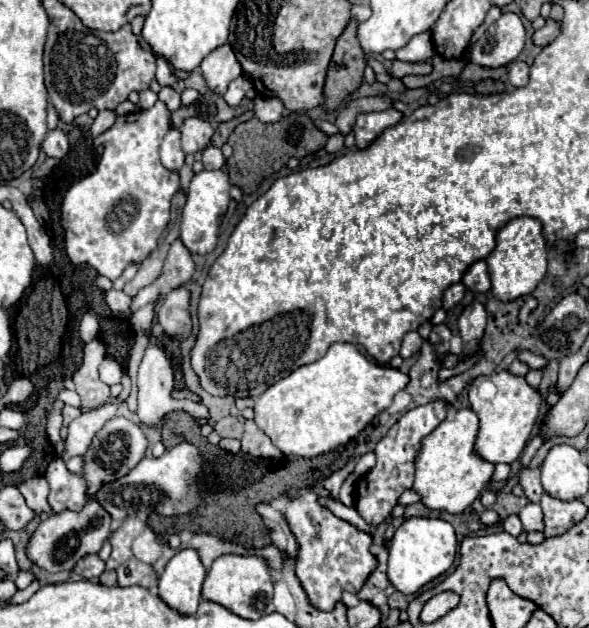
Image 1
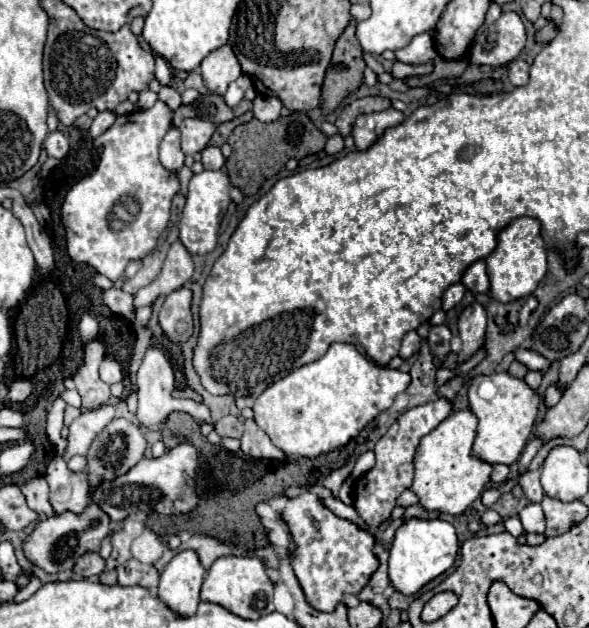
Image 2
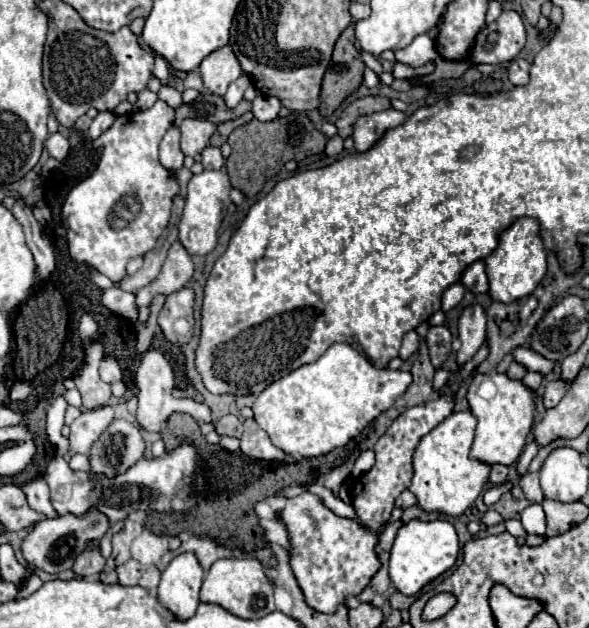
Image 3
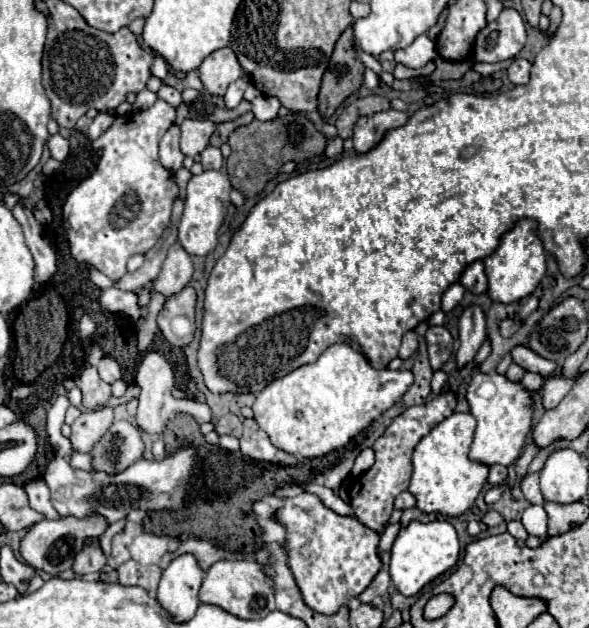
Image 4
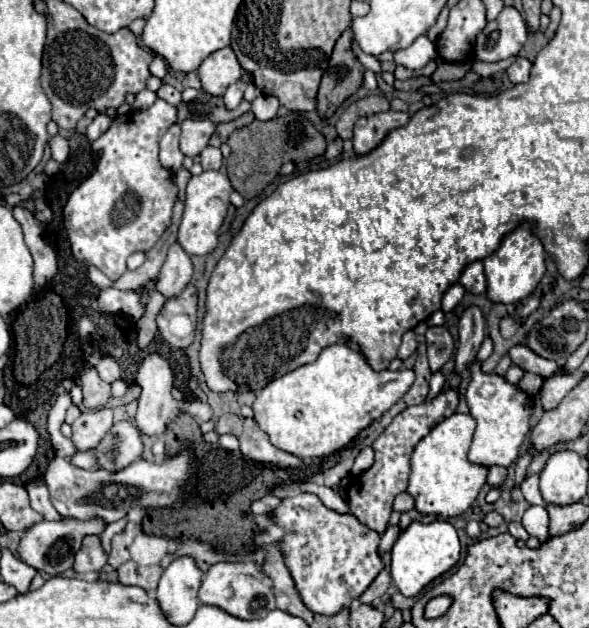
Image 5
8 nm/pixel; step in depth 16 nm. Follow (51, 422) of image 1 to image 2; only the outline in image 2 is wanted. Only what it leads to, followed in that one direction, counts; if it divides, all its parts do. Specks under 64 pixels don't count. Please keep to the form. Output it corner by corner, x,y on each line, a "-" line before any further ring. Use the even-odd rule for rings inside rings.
62,398
54,400
50,412
48,412
48,438
52,442
52,446
56,448
56,454
58,456
64,456
66,452
66,446
68,446
68,440
62,438
61,429
64,426
64,409
66,408
66,402

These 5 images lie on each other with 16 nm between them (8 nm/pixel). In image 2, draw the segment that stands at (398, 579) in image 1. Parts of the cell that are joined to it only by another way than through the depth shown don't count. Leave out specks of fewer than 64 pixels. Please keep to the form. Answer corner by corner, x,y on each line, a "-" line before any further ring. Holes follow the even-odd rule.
412,518
404,522
390,548
390,562
388,562
388,576
394,588
406,596
416,594
424,584
434,580
436,576
444,574
456,562
458,554
458,538
454,526
446,520
418,520

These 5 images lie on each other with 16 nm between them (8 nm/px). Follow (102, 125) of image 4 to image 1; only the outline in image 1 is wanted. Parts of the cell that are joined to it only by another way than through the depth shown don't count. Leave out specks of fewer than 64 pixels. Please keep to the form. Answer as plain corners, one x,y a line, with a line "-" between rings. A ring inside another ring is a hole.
112,110
100,112
100,114
96,116
96,120
92,122
92,126
90,126
90,134
92,134
92,136
98,136
98,134
106,132
106,130
114,124
114,120
116,120
116,114
114,114

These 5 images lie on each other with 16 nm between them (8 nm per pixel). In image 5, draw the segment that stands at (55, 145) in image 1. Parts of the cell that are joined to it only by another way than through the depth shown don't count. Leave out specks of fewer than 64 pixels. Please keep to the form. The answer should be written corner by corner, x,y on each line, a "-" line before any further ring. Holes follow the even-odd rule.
54,136
54,138
50,140
50,148
52,148
52,158
54,158
56,162
64,164
66,158
68,158
68,140
62,138
62,136

